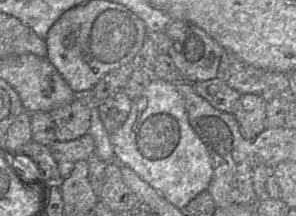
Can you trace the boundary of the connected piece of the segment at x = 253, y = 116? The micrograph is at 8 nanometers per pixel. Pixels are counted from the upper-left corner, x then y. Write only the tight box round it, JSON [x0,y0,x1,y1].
[233,94,267,138]

